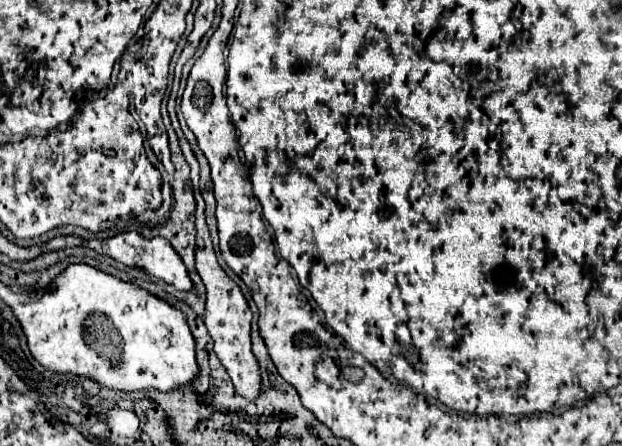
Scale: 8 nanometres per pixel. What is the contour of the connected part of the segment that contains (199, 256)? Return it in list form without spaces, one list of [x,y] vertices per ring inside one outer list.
[[[170,95],[170,101],[168,101],[168,111],[170,111],[170,119],[172,119],[172,127],[176,129],[178,137],[180,137],[180,147],[182,147],[182,153],[192,169],[192,185],[194,185],[194,195],[196,195],[196,269],[198,269],[198,275],[202,277],[204,285],[206,285],[206,313],[204,313],[204,325],[214,341],[214,351],[218,355],[218,359],[222,361],[222,365],[226,367],[232,383],[234,383],[234,389],[240,397],[248,399],[248,401],[256,401],[260,395],[262,395],[262,375],[260,375],[260,367],[258,367],[258,359],[254,357],[252,353],[252,341],[250,341],[250,321],[252,321],[252,311],[250,311],[250,305],[248,301],[244,299],[240,287],[226,275],[226,271],[218,265],[216,261],[216,253],[214,253],[214,247],[212,247],[212,241],[210,241],[210,233],[208,233],[208,227],[206,227],[206,221],[204,221],[204,199],[202,199],[202,193],[200,193],[200,187],[198,187],[198,161],[196,161],[196,155],[192,153],[190,145],[188,145],[188,139],[184,137],[182,129],[180,129],[180,123],[176,119],[176,111],[174,111],[174,105],[176,105],[176,95]]]

